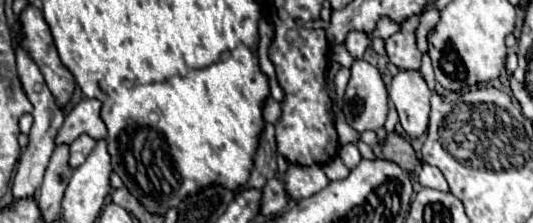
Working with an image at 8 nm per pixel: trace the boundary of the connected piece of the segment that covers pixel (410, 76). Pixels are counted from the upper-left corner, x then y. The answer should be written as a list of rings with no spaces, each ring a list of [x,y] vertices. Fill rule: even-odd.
[[[401,71],[393,77],[389,99],[393,101],[399,121],[409,141],[419,139],[429,125],[429,97],[431,89],[419,71]]]

